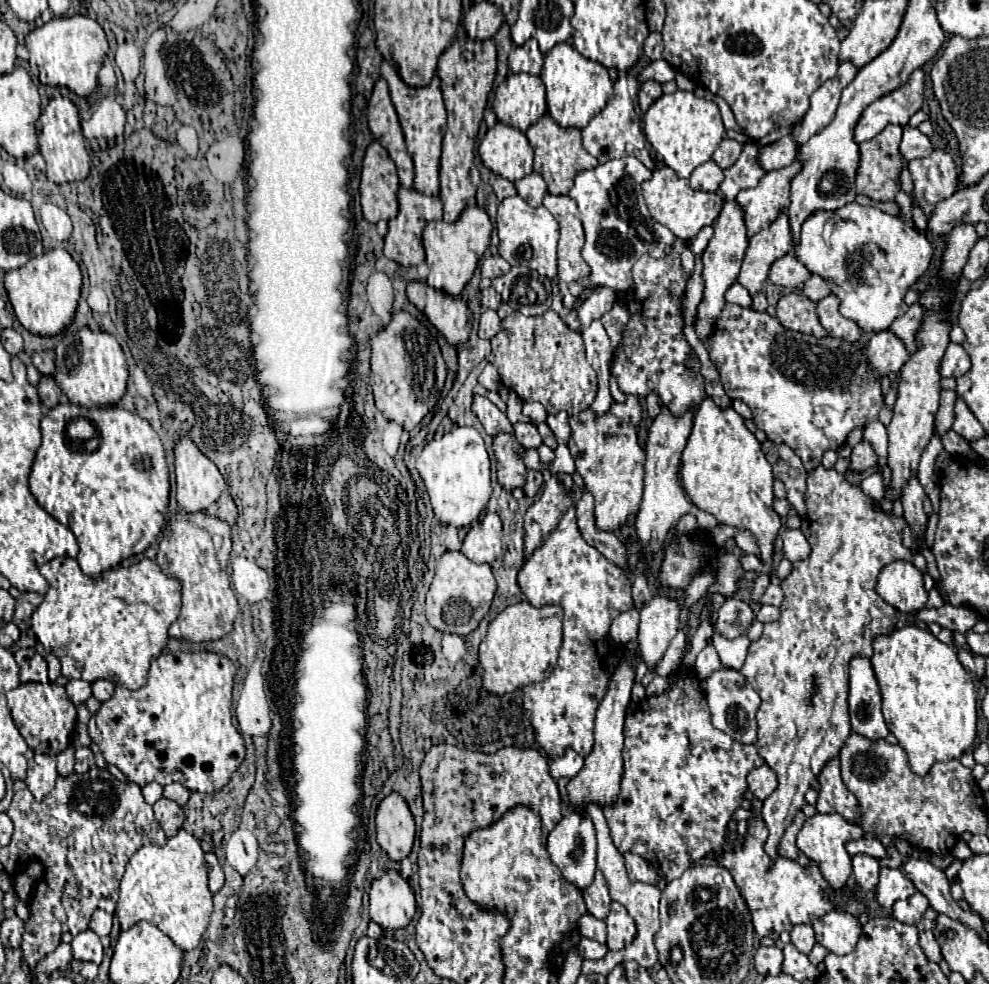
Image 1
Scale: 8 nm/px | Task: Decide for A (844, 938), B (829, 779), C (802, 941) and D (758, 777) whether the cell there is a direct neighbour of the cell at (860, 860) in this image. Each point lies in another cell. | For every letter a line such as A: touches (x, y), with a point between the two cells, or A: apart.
A: apart
B: apart
C: apart
D: apart

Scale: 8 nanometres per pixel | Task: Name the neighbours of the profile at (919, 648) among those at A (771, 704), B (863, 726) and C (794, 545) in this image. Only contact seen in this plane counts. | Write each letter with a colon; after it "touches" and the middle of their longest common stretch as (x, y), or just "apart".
A: touches (876, 637)
B: touches (880, 695)
C: apart

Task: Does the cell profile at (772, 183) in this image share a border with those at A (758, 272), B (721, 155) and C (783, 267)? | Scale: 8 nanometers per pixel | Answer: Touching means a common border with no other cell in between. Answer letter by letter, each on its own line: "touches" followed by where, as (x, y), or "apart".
A: touches (769, 224)
B: apart
C: apart

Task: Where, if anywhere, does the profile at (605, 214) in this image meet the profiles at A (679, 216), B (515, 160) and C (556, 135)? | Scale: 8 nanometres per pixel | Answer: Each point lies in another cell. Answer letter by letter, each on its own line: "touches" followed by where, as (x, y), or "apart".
A: touches (649, 210)
B: apart
C: touches (577, 174)

